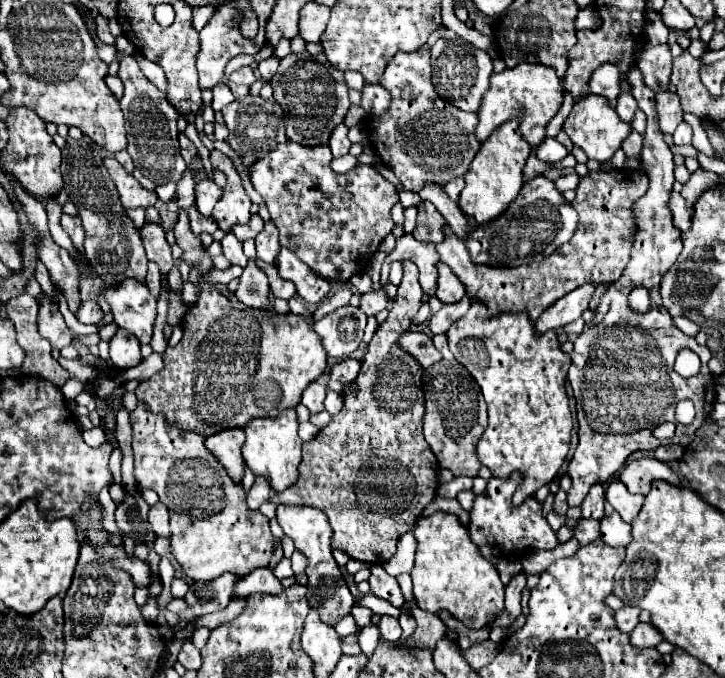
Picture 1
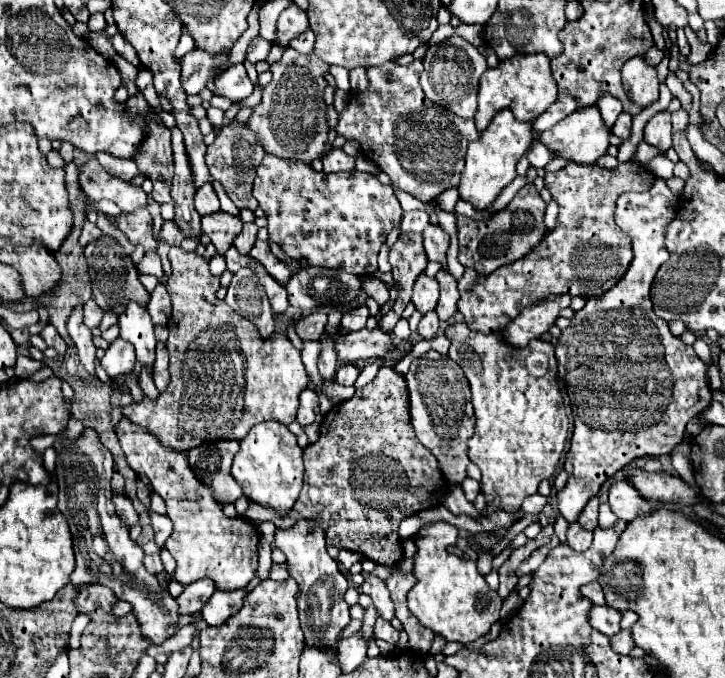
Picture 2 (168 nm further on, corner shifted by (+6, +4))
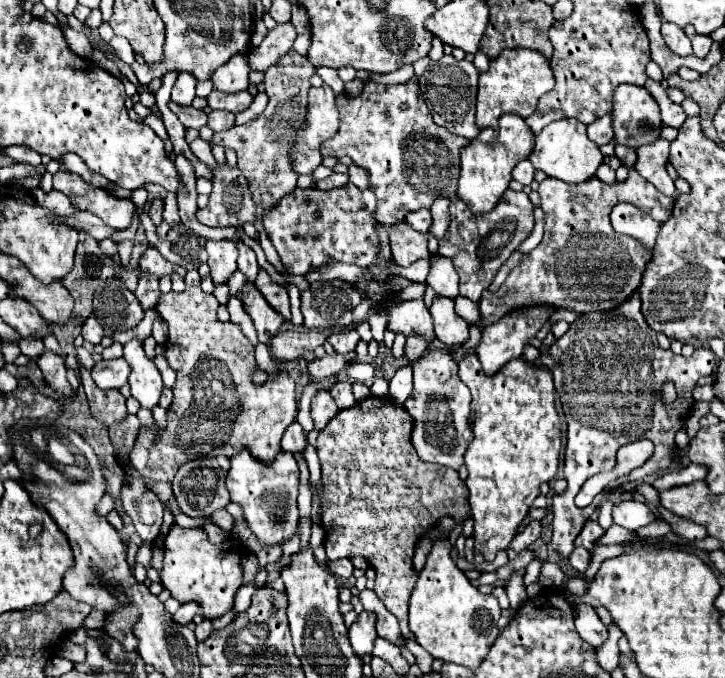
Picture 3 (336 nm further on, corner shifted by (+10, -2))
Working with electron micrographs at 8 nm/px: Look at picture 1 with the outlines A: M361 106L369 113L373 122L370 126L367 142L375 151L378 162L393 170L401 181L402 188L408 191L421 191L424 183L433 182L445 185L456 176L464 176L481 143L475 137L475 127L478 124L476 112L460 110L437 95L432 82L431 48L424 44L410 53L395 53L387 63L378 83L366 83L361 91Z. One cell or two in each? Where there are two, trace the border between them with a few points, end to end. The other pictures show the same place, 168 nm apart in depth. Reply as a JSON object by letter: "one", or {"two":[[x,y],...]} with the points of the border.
{"A":{"two":[[377,83],[380,83],[388,91],[391,99],[388,108],[382,115],[370,118]]}}

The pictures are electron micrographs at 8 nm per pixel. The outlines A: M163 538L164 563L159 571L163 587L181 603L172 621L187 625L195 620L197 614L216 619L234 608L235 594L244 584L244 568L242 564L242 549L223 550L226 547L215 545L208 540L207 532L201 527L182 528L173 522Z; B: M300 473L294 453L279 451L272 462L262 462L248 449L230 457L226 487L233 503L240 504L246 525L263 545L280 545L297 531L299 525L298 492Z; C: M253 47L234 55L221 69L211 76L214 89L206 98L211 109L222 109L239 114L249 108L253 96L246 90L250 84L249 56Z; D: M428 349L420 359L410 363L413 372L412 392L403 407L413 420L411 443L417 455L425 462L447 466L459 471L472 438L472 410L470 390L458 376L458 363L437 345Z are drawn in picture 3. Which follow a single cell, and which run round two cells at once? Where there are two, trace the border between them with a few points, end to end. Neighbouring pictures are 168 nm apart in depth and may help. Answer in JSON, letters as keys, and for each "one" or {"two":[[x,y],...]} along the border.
{"A":{"two":[[181,603],[196,600],[200,604],[201,613]]},"B":"one","C":{"two":[[214,89],[217,88],[228,92],[245,89]]},"D":"one"}

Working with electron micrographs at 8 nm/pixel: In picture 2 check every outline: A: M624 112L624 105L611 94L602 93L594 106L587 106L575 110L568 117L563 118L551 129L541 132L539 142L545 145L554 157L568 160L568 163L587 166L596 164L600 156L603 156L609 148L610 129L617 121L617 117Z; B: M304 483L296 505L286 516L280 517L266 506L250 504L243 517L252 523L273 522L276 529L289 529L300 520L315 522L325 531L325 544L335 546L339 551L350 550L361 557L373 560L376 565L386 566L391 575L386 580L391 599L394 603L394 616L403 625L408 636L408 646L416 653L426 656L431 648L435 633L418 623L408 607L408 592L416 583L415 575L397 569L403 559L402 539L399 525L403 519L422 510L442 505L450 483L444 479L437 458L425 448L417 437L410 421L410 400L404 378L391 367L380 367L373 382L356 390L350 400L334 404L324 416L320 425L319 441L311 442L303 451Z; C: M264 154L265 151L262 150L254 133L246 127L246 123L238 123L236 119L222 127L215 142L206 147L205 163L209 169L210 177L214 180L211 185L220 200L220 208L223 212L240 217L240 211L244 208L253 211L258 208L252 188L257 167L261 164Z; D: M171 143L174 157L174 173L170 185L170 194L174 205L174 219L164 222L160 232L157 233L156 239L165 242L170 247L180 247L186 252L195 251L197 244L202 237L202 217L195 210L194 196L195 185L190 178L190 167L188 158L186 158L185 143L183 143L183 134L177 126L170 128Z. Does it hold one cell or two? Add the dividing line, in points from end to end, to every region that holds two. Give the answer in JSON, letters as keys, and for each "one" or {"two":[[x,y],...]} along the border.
{"A":{"two":[[596,105],[595,107],[600,114],[601,120],[609,129]]},"B":"one","C":{"two":[[214,181],[216,180],[220,184],[226,195],[240,210]]},"D":{"two":[[173,220],[173,223],[183,236],[187,239],[198,241]]}}

